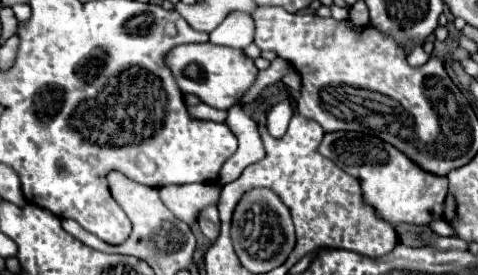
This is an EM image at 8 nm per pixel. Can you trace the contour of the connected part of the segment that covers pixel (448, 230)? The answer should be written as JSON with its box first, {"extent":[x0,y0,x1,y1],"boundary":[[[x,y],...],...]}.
{"extent":[429,220,456,237],"boundary":[[[433,220],[429,227],[438,235],[449,237],[449,236],[456,236],[455,231],[453,231],[452,227],[446,221],[440,220]]]}

